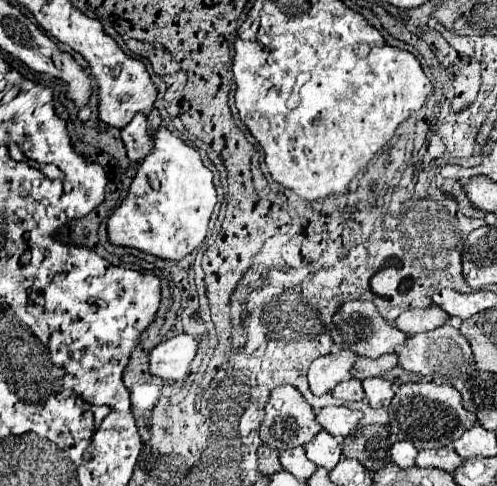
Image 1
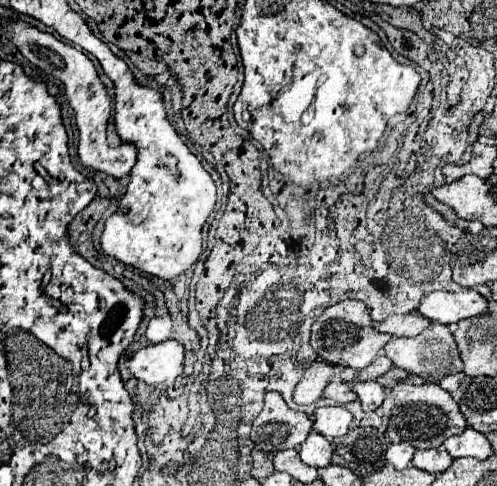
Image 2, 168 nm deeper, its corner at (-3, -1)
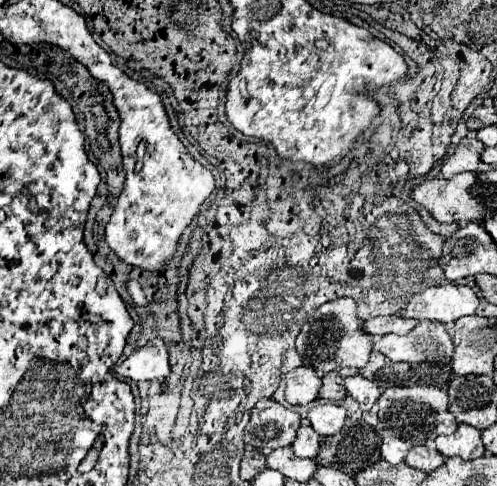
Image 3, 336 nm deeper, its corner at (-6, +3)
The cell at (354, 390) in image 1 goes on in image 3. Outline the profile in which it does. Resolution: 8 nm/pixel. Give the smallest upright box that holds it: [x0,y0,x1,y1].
[318,372,346,402]

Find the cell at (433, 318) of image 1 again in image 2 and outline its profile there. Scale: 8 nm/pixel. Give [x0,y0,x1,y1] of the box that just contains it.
[375,312,431,336]

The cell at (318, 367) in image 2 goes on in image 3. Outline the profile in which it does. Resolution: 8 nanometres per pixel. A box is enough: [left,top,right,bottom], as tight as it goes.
[284,366,320,406]

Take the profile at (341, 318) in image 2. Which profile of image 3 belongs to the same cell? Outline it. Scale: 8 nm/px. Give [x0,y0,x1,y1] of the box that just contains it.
[296,298,372,374]

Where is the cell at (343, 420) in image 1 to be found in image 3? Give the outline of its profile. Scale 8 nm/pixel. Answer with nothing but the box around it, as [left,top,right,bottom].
[310,404,346,436]

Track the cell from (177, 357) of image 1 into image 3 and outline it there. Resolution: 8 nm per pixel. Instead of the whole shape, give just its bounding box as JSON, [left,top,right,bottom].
[114,338,170,382]

